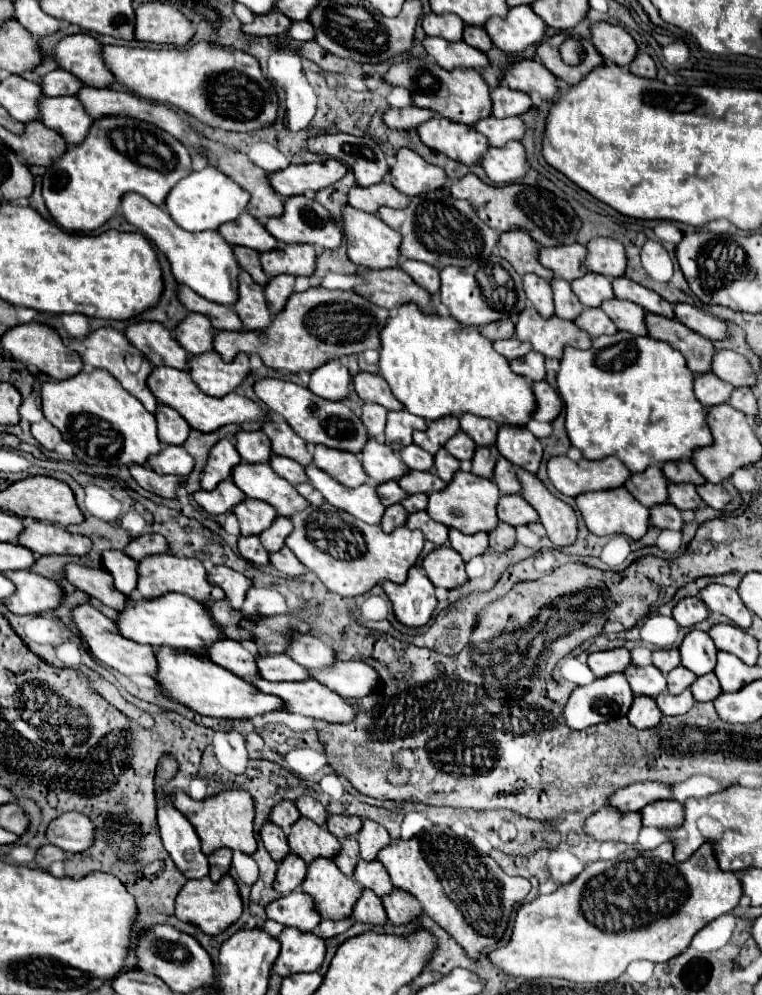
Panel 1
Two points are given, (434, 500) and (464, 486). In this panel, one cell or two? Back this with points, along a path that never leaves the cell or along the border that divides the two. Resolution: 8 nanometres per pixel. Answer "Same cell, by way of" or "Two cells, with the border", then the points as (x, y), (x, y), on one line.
Same cell, by way of (452, 496)

